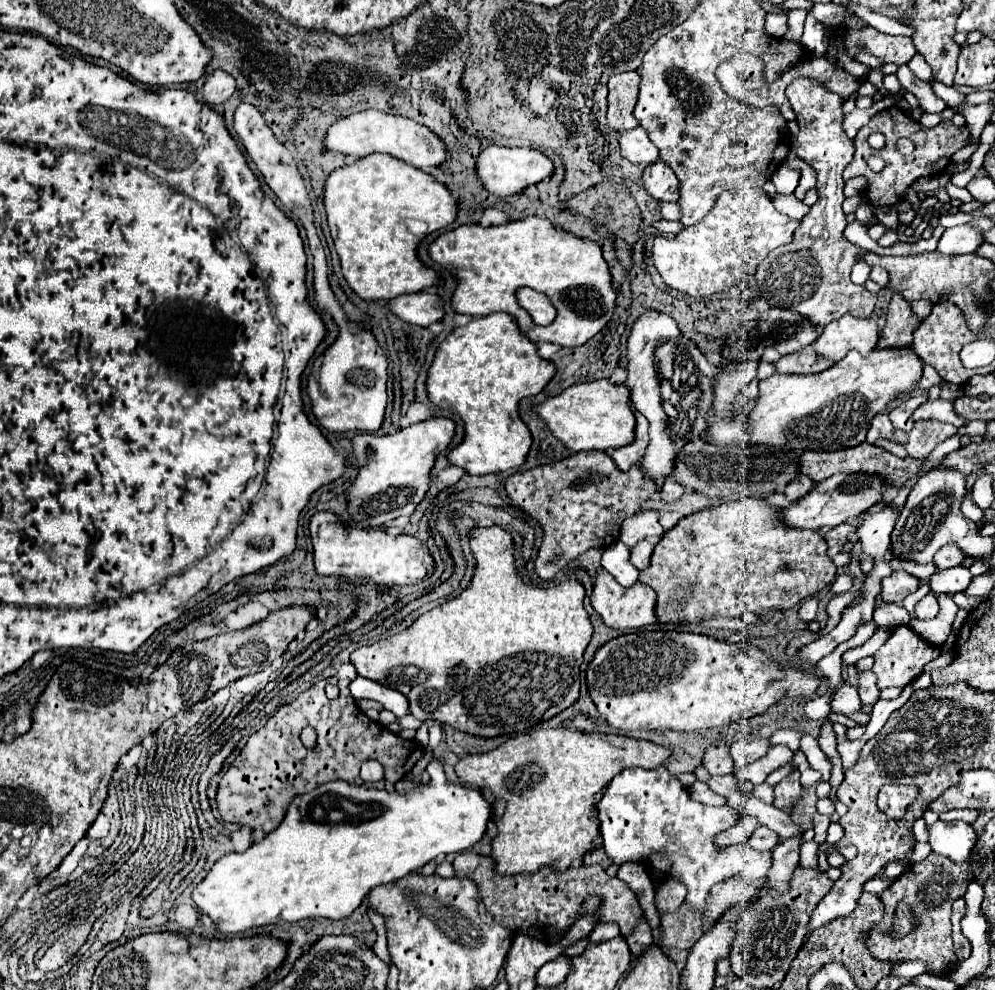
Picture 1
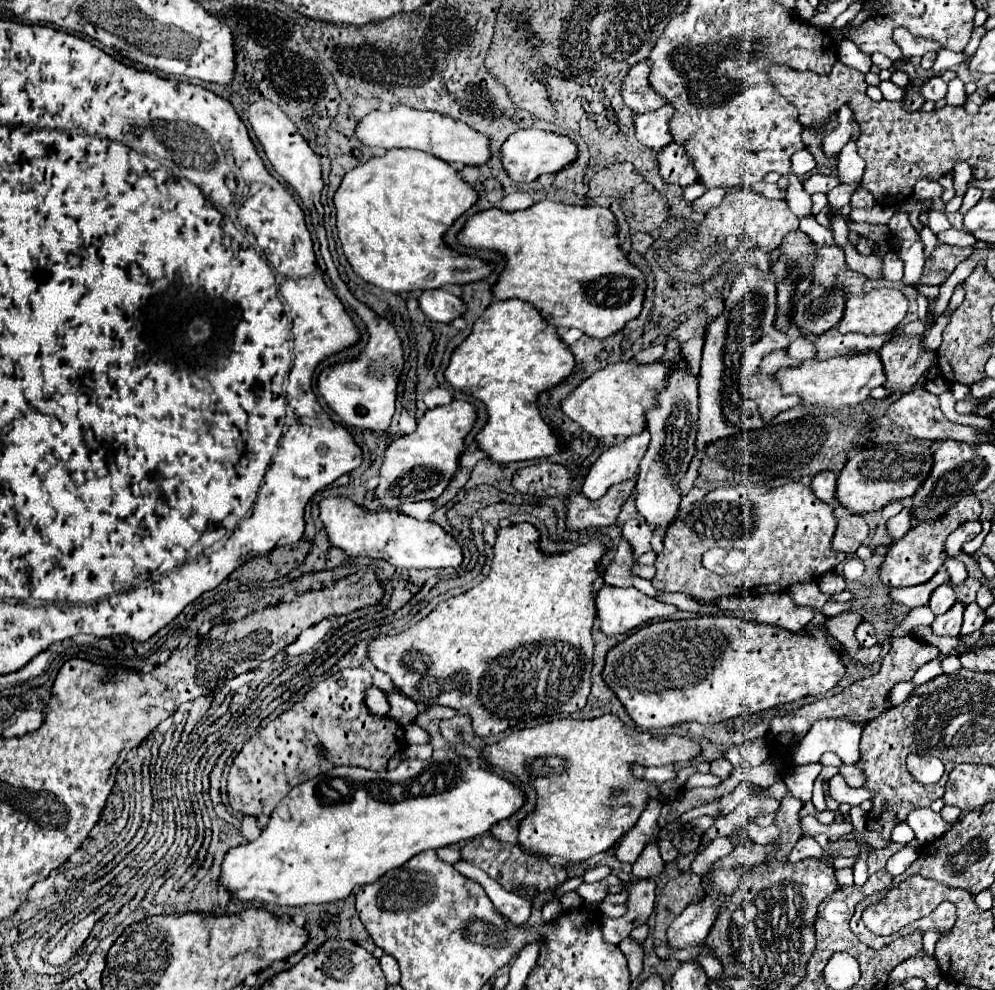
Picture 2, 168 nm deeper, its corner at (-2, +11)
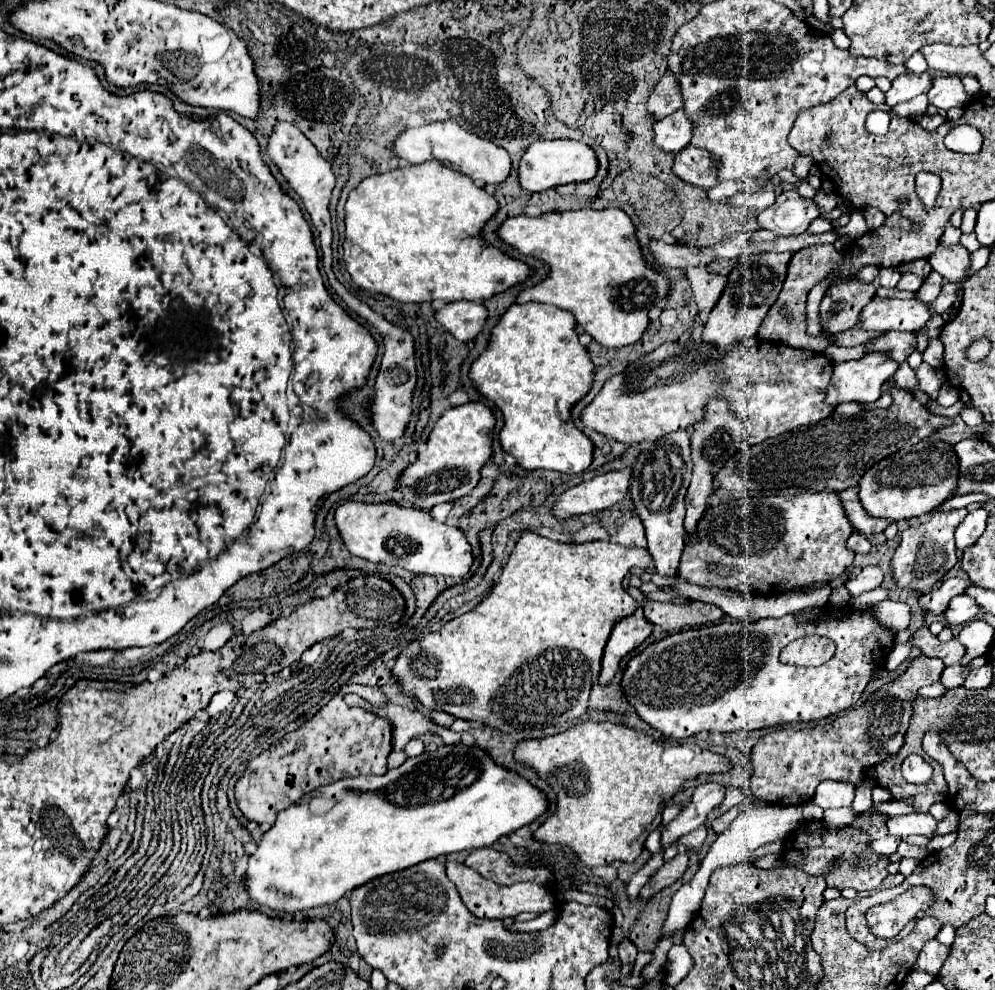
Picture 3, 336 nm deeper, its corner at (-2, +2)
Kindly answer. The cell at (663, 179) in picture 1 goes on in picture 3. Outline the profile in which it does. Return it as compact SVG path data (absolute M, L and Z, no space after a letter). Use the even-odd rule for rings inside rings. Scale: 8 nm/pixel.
M686 146L684 150L680 150L674 156L674 164L672 164L674 176L702 190L712 188L718 182L716 180L716 160L706 154L710 152L694 148L694 146Z

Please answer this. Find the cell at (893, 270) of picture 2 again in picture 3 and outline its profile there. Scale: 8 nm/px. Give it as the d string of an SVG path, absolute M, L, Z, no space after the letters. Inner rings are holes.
M906 272L906 274L902 274L902 278L900 278L900 282L906 282L908 286L896 286L898 290L910 290L910 292L916 292L920 286L922 286L922 278L918 278L918 276L914 276L914 274L910 274L910 272Z

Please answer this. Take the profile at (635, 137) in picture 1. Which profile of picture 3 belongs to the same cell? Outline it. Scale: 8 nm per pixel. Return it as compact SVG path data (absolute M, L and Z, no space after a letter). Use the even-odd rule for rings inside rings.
M678 110L662 120L656 120L652 124L652 130L654 130L654 146L672 154L688 146L692 138L692 124L686 118L684 110Z

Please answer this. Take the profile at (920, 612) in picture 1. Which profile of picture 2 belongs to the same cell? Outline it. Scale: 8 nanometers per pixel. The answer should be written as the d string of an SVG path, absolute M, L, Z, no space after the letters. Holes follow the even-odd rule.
M948 583L948 585L940 585L940 589L936 589L936 593L932 593L930 609L936 615L944 615L954 603L956 603L956 593L954 593L952 585Z

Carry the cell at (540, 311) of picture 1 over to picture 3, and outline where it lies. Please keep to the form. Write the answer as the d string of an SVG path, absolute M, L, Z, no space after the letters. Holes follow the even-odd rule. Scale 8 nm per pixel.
M532 302L532 304L512 304L512 306L504 312L504 316L500 318L500 322L492 328L486 350L484 350L484 352L472 362L472 366L470 366L470 382L472 382L472 386L478 390L478 394L482 394L486 400L494 402L494 404L500 408L500 412L502 412L502 416L504 416L504 426L502 426L502 430L500 430L500 434L498 434L500 446L502 446L502 450L504 450L506 454L510 454L510 456L516 458L516 462L518 462L518 466L520 466L522 470L556 470L556 472L566 472L566 474L580 474L580 472L584 472L584 470L590 466L594 446L592 446L592 442L570 422L570 408L574 406L574 402L578 402L578 400L590 390L590 384L592 384L592 368L594 368L594 364L590 362L586 348L580 346L578 336L574 334L574 316L572 316L570 312L558 310L556 306L550 306L550 304L534 304L534 302Z

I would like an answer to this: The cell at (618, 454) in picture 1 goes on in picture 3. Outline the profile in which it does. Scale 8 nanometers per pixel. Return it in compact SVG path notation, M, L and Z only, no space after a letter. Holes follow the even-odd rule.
M632 466L598 474L592 480L566 490L558 498L552 514L556 518L568 518L568 516L612 508L616 502L620 502L628 494L630 478L632 478Z

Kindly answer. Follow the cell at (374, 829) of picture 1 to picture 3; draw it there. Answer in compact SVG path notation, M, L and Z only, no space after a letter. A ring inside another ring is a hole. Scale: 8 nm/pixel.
M456 744L456 746L442 746L438 748L434 754L432 752L422 752L420 756L408 758L400 768L388 770L384 776L358 776L358 778L344 778L344 780L336 780L332 784L320 786L308 794L304 794L296 804L292 804L290 808L282 810L274 822L274 826L262 836L262 842L258 844L256 852L250 856L248 864L248 872L246 872L246 888L248 888L248 896L250 900L268 906L272 910L282 910L282 912L300 912L300 910L310 910L316 906L326 906L332 902L338 902L346 892L352 892L354 888L390 874L390 872L398 872L404 868L410 868L418 862L430 860L430 858L438 858L438 856L446 856L452 852L462 852L462 850L476 850L476 848L484 848L494 844L500 836L508 836L510 832L522 828L524 824L530 824L532 820L536 820L540 814L546 812L546 798L544 794L530 786L524 778L520 778L514 772L504 770L502 766L494 764L492 758L482 752L478 746L466 746L466 744Z

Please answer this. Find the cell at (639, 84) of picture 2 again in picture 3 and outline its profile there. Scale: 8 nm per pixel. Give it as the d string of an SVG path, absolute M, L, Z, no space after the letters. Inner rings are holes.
M666 72L652 88L646 108L654 118L664 118L664 116L670 116L672 112L680 110L682 106L684 106L684 102L678 92L678 82L670 72Z

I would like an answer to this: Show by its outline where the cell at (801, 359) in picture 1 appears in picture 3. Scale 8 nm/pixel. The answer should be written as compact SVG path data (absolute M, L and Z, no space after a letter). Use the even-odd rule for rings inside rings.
M888 332L874 340L868 340L864 346L868 354L882 352L882 354L888 354L888 358L892 358L894 362L902 364L906 362L910 352L916 350L916 338L910 332Z

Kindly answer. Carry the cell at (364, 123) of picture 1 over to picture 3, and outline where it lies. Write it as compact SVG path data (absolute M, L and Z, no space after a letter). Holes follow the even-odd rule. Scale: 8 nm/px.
M452 120L430 122L424 126L406 128L404 132L400 132L396 136L392 150L398 158L402 158L410 164L420 164L426 160L438 160L438 162L446 164L448 168L462 172L462 174L470 176L474 182L482 182L482 184L504 182L508 172L510 172L510 156L506 150L502 150L500 146L496 146L488 140L482 140L480 136L460 128Z

